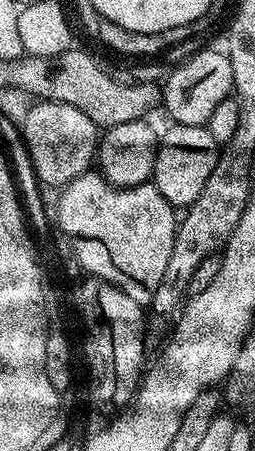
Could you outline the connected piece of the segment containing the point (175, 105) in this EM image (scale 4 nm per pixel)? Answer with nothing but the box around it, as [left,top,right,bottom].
[163,49,233,126]

